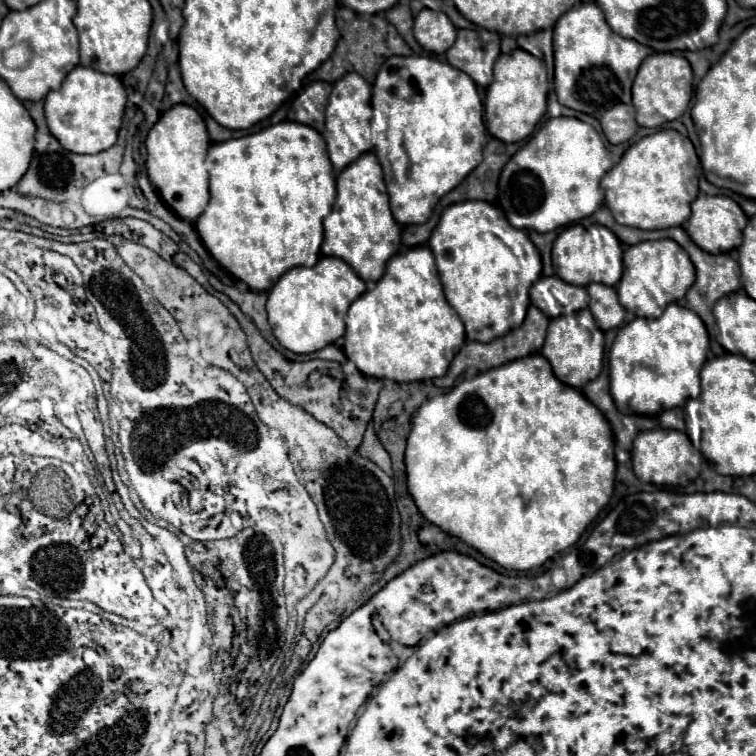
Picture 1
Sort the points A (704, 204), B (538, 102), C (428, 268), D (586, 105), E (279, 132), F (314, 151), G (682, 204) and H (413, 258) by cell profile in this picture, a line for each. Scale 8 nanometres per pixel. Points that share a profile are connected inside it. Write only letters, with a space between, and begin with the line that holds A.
A
B
C H
D
E F
G

